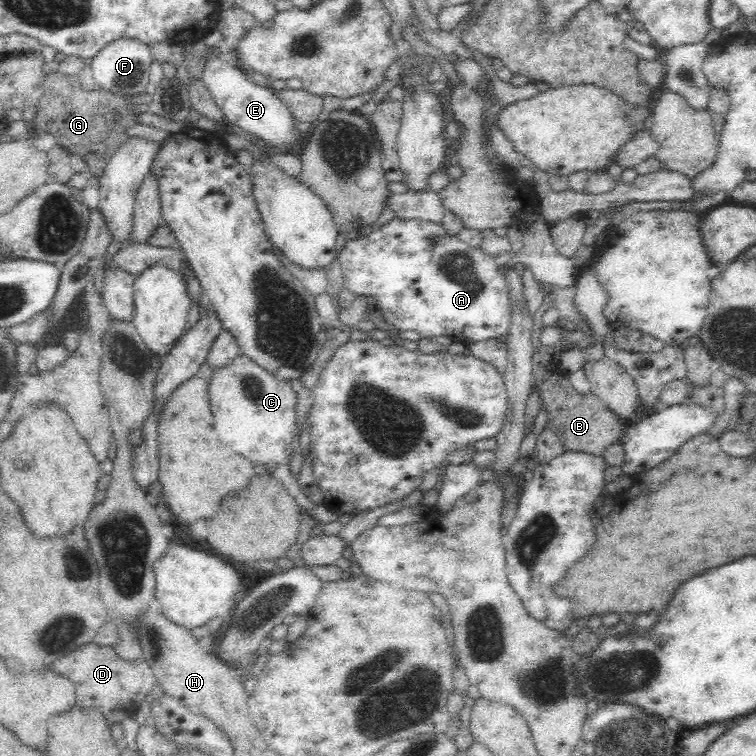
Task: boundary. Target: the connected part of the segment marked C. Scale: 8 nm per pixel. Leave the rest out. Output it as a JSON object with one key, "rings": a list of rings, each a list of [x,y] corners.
{"rings":[[[242,352],[226,364],[212,366],[212,370],[207,387],[214,430],[220,442],[232,446],[234,452],[242,454],[254,464],[262,462],[266,472],[273,472],[279,465],[287,463],[293,452],[296,407],[302,402],[300,395],[292,390],[290,380],[276,378]]]}

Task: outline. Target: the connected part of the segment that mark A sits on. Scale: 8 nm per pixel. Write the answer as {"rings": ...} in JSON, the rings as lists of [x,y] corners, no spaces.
{"rings":[[[394,218],[380,227],[373,226],[366,231],[358,231],[357,229],[350,228],[347,230],[347,233],[349,236],[344,244],[344,248],[342,248],[339,255],[337,255],[342,268],[343,286],[349,288],[357,297],[362,295],[365,297],[373,297],[377,302],[377,308],[382,312],[383,318],[398,331],[414,330],[419,333],[421,338],[450,335],[466,342],[498,339],[508,332],[508,326],[510,326],[511,322],[510,308],[512,308],[512,305],[510,305],[510,301],[508,300],[508,287],[504,282],[505,272],[502,271],[496,262],[494,262],[494,259],[486,254],[480,247],[470,246],[462,242],[457,235],[449,235],[441,223],[424,221],[418,218]]]}

